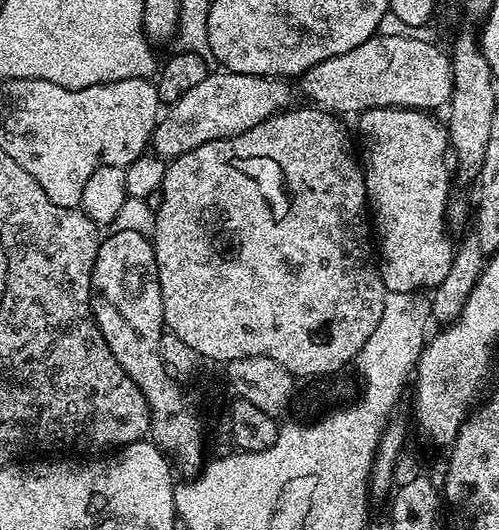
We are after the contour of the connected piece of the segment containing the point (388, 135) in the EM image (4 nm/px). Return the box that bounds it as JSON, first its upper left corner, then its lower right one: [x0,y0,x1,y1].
[356,109,455,293]

